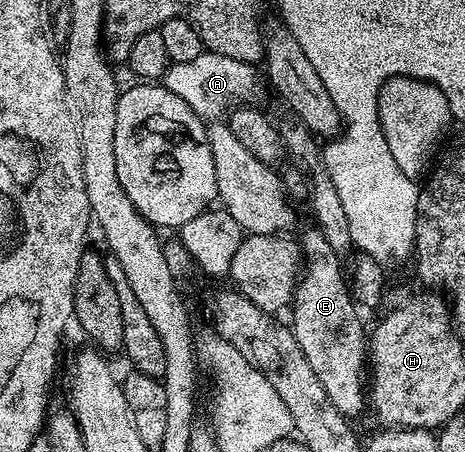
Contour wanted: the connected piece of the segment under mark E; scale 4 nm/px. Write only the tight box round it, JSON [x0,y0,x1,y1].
[289,229,369,420]

